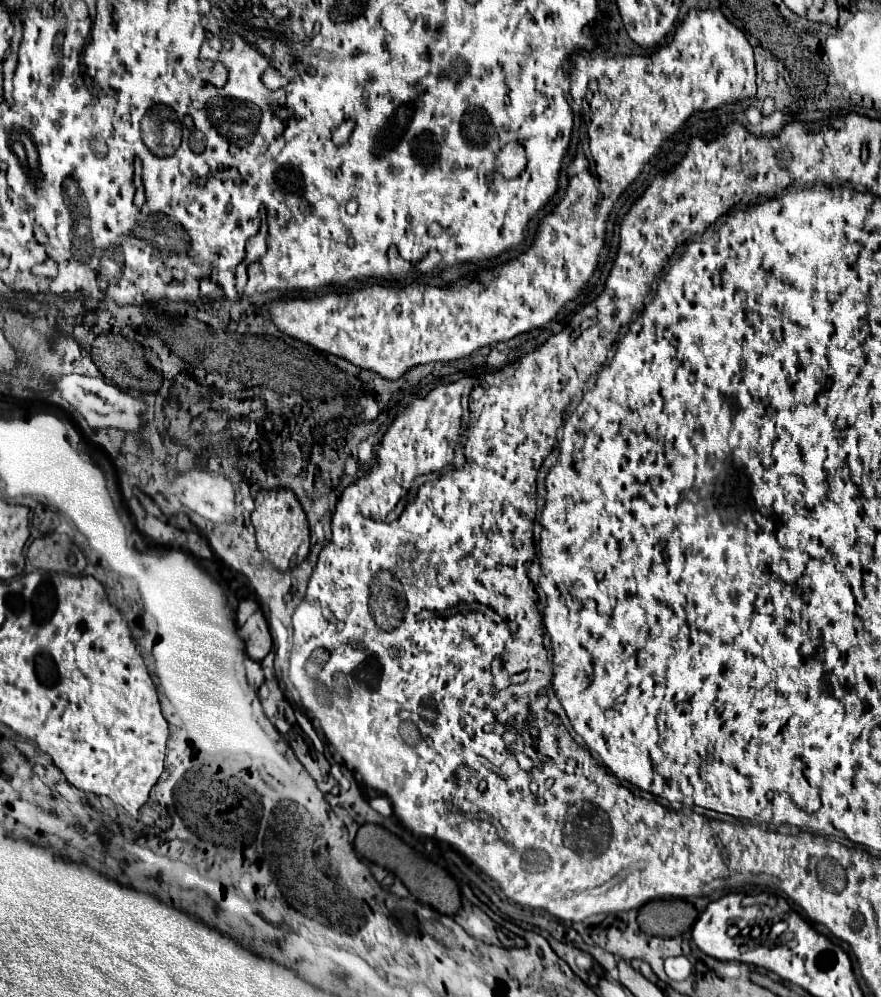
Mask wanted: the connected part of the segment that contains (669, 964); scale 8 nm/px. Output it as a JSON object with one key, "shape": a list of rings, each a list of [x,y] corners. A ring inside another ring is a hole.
{"shape":[[[667,957],[665,959],[665,973],[675,979],[675,981],[683,981],[691,975],[691,963],[687,957]]]}

